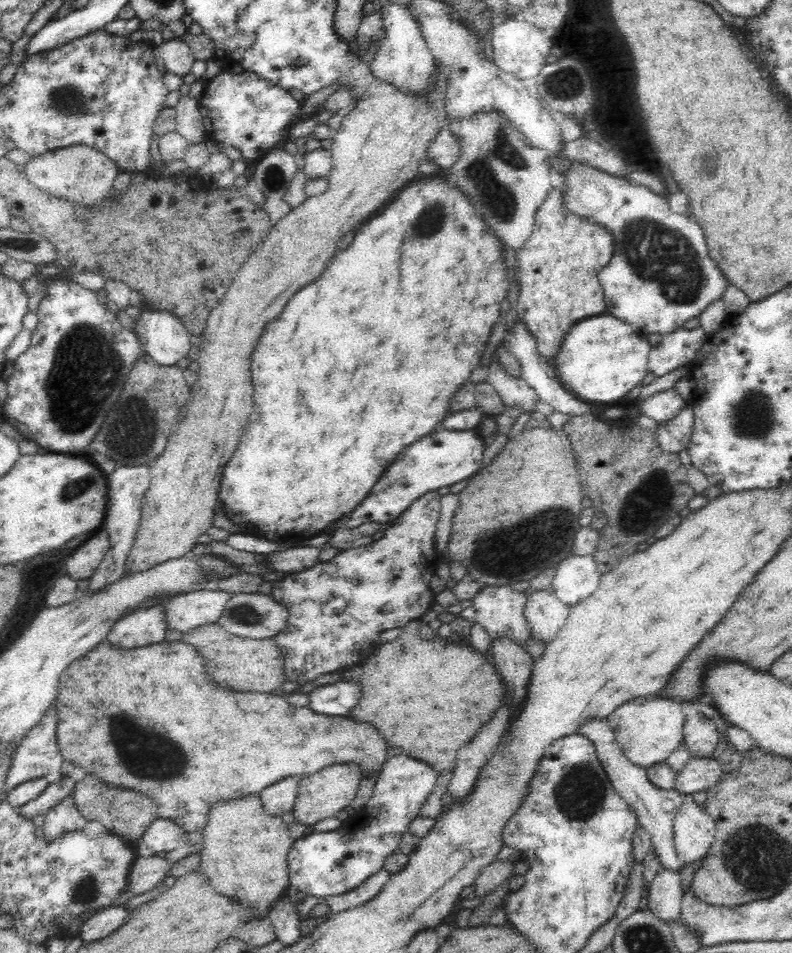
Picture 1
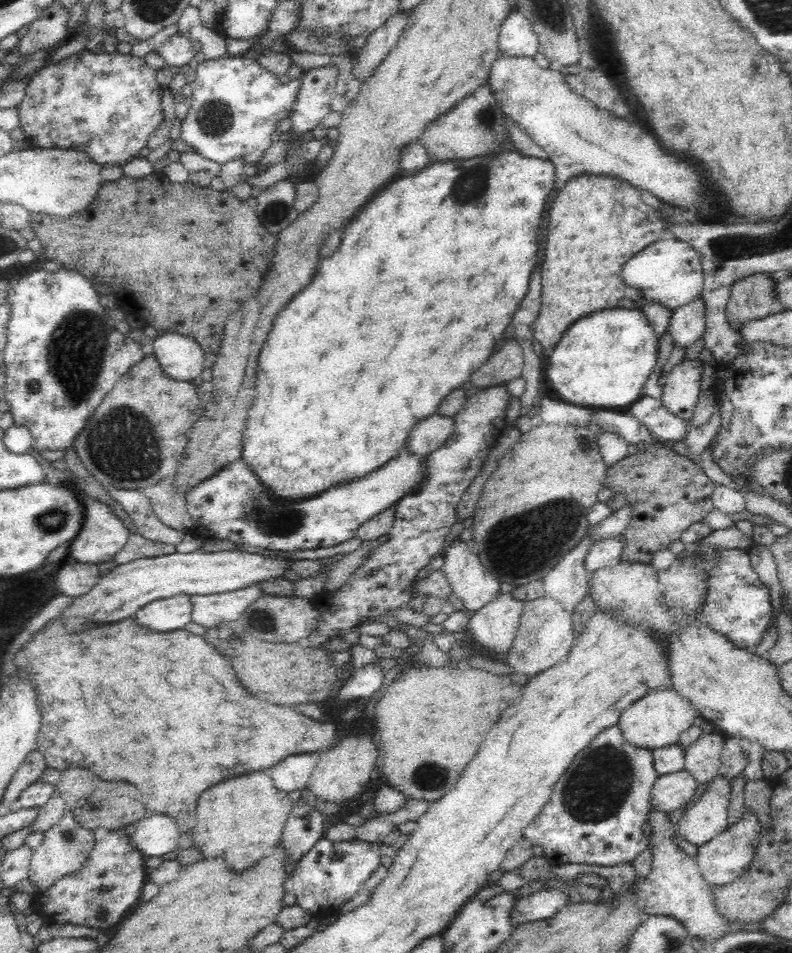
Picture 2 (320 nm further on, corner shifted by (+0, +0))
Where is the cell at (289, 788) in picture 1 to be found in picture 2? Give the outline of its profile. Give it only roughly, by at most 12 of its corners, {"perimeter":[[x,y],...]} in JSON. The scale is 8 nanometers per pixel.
{"perimeter":[[318,751],[295,754],[269,772],[277,790],[306,788]]}

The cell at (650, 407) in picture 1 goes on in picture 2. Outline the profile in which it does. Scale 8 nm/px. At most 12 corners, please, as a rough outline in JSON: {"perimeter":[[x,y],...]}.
{"perimeter":[[702,359],[666,375],[660,403],[689,421],[702,388]]}

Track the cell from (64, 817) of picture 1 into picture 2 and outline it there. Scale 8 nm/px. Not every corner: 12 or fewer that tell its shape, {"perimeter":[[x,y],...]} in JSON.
{"perimeter":[[70,811],[33,850],[29,879],[41,896],[78,872],[94,833]]}

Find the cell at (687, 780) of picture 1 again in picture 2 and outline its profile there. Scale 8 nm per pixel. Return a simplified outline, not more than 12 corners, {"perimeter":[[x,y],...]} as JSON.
{"perimeter":[[687,770],[659,775],[651,810],[670,814],[698,787]]}

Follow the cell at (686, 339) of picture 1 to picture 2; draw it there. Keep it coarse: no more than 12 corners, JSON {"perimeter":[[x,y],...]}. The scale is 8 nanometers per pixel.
{"perimeter":[[702,295],[669,320],[673,346],[692,346],[706,328]]}

